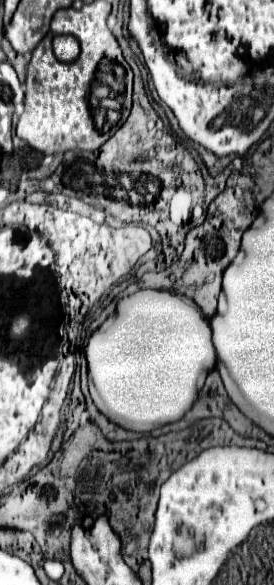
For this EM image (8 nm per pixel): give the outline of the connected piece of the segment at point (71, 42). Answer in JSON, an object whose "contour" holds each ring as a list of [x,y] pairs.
{"contour":[[[69,35],[65,38],[54,38],[54,54],[58,60],[62,62],[70,62],[76,60],[76,56],[80,54],[80,44],[78,40]]]}

